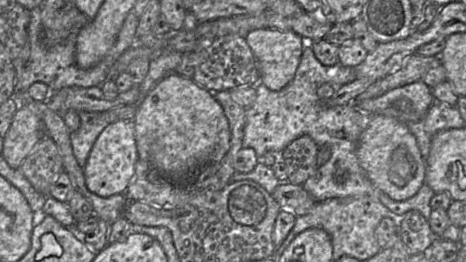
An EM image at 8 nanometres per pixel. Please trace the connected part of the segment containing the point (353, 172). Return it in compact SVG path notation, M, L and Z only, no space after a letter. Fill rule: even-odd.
M306 42L295 76L287 86L280 91L272 91L262 82L255 86L256 100L245 110L242 147L255 150L259 161L265 153L281 153L293 140L308 135L319 147L329 146L331 149L330 158L302 185L315 203L330 198L370 196L397 216L403 216L409 210L417 210L429 220L430 201L435 192L427 183L424 183L411 198L395 201L375 187L361 167L357 156L360 136L376 115L361 112L350 105L328 106L318 97L317 89L320 85L329 83L336 91L356 80L356 74L355 67L344 67L341 64L323 65L316 58L311 44Z

